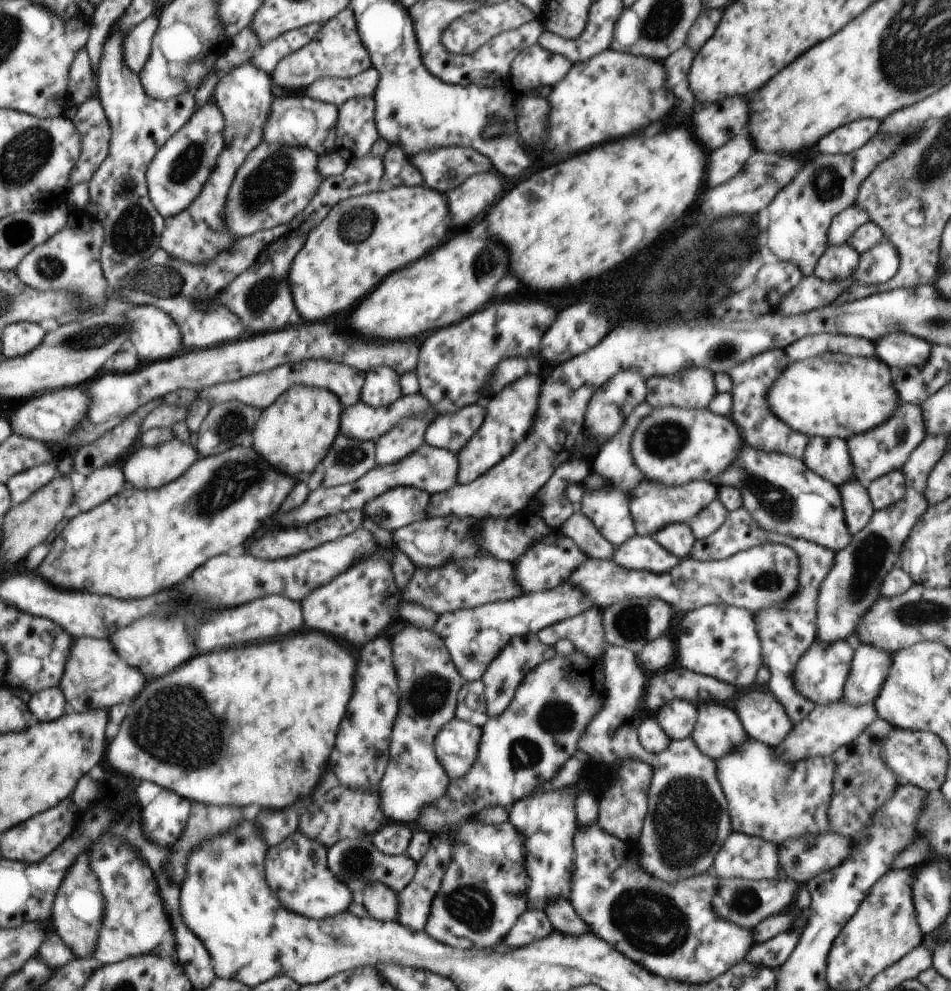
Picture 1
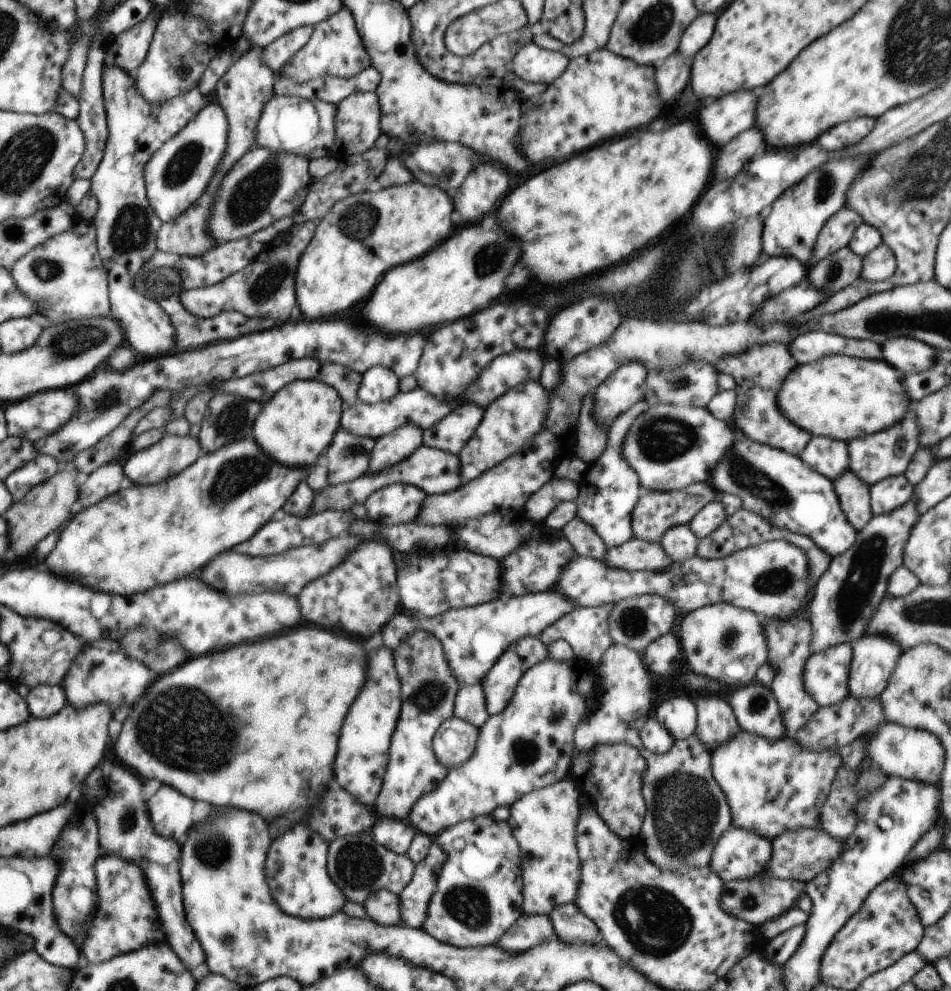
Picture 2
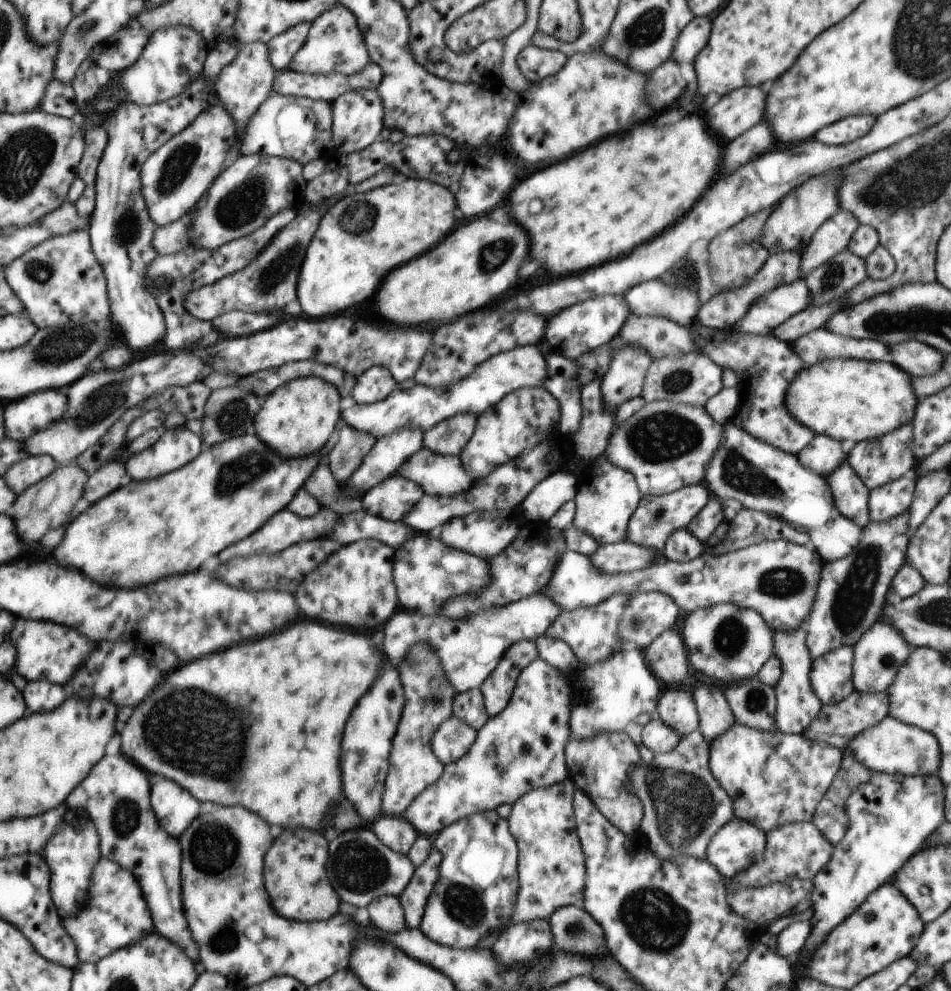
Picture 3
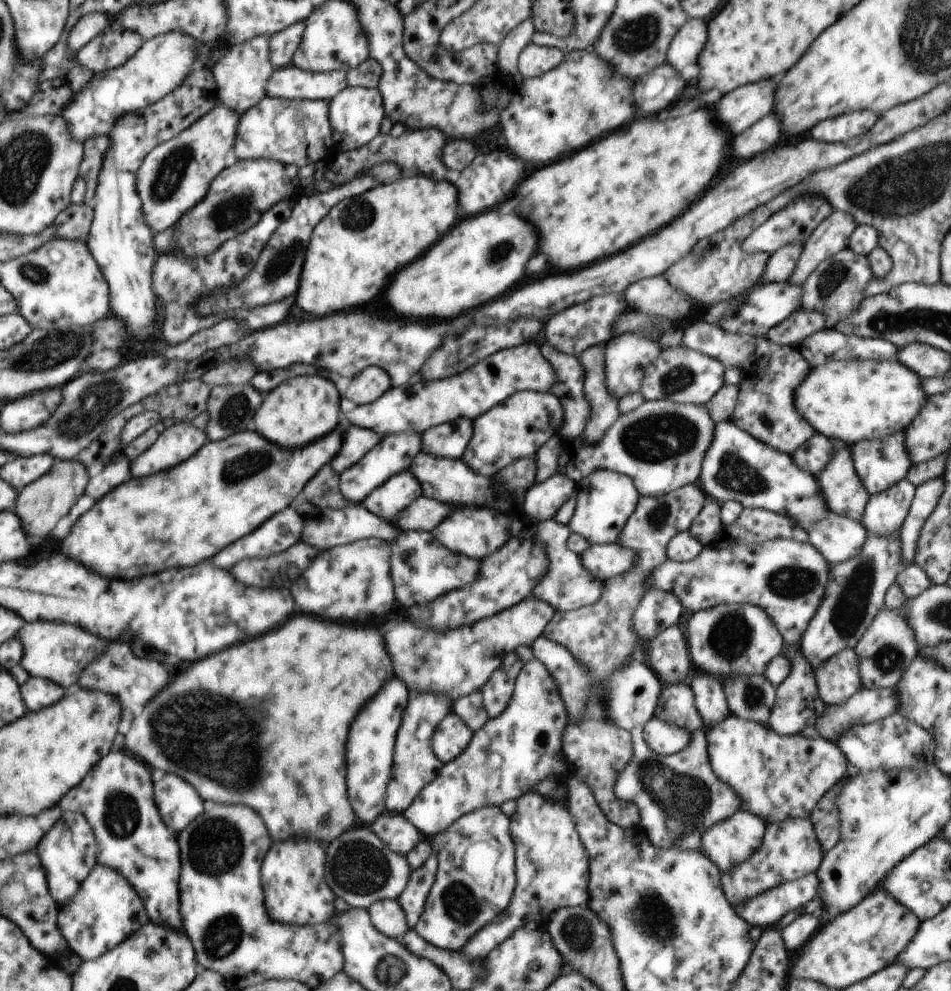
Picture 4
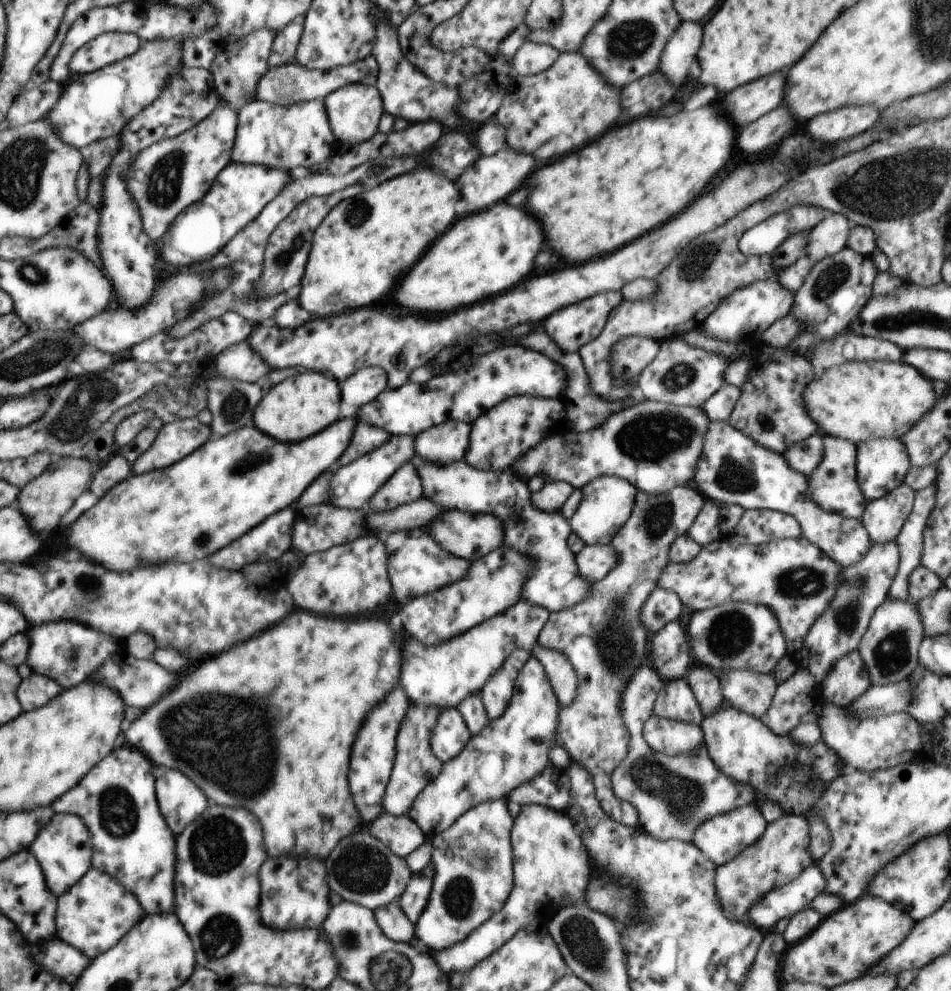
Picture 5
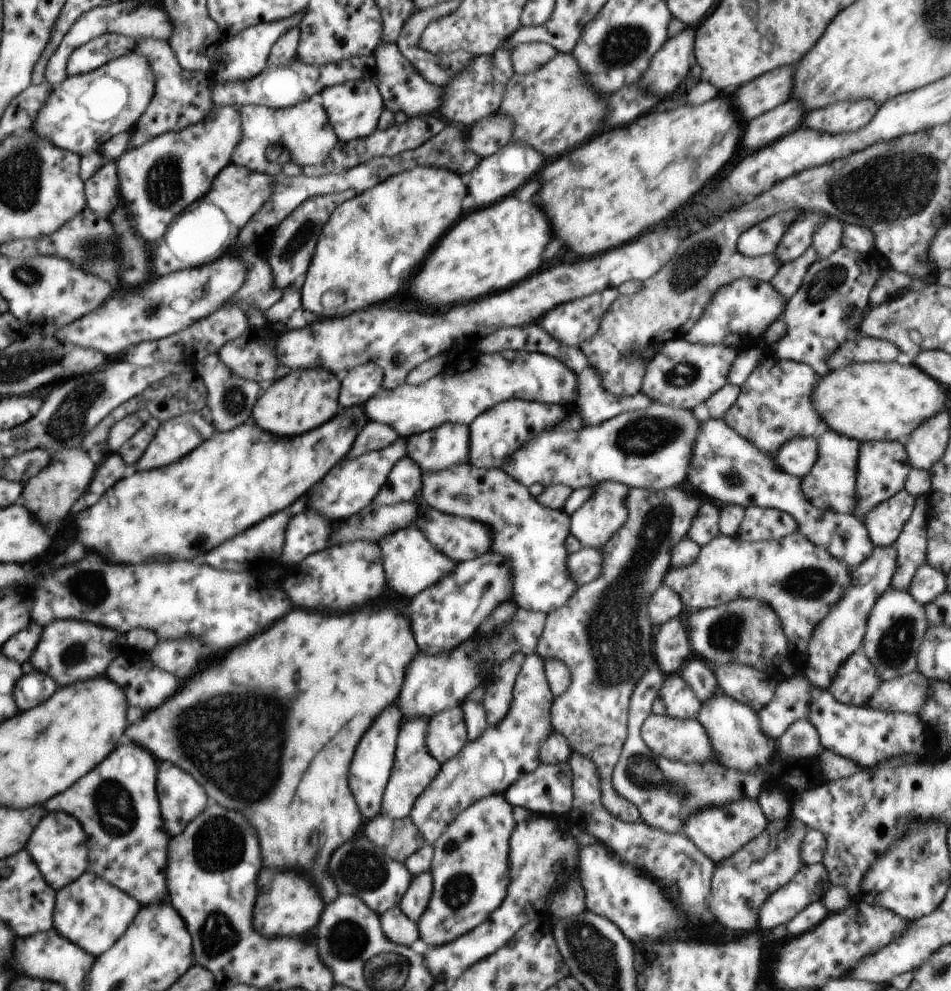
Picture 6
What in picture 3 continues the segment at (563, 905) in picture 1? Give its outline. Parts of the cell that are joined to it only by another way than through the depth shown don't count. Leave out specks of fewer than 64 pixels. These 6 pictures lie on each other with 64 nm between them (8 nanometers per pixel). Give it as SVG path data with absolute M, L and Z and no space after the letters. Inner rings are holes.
M563 906L558 908L552 916L550 916L550 930L554 936L554 946L558 950L566 950L572 954L582 954L582 956L590 956L594 958L594 954L598 956L610 956L608 947L605 945L606 937L602 926L590 916L582 907Z

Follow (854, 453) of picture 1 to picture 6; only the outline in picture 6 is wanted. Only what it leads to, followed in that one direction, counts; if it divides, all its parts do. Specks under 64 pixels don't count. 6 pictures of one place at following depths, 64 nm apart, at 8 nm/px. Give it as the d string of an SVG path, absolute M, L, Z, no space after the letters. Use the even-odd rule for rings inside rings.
M874 441L862 442L858 454L856 469L856 496L858 504L854 510L854 516L863 520L880 504L892 498L896 492L905 488L907 476L911 470L908 455L903 441Z

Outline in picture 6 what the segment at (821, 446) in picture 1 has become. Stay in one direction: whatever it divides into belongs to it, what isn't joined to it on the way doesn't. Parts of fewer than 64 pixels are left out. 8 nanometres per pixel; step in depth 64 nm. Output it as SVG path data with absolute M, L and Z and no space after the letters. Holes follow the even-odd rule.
M816 437L795 438L786 442L774 455L776 466L790 476L804 478L818 460L816 439Z

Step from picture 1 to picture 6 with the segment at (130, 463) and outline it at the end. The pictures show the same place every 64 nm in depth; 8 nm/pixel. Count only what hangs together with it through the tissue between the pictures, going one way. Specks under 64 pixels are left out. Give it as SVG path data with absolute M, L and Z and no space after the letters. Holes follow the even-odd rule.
M186 412L182 416L176 416L168 422L161 423L136 470L144 472L168 467L169 464L184 459L214 434L216 434L214 425L204 420L200 413Z

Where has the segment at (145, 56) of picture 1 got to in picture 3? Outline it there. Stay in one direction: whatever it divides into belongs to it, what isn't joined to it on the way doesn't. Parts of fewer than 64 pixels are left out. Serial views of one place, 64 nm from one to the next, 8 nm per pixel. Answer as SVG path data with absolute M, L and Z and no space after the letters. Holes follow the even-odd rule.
M136 22L122 28L118 34L101 40L90 50L88 59L92 60L98 68L119 75L121 72L126 72L126 68L130 68L142 56L148 43L148 32Z

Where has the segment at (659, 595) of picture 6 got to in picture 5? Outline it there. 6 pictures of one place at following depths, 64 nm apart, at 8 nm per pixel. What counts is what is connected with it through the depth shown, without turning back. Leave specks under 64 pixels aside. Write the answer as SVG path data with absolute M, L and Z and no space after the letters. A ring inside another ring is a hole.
M656 587L644 602L640 620L653 636L660 632L666 624L678 621L682 605L680 597L675 592Z

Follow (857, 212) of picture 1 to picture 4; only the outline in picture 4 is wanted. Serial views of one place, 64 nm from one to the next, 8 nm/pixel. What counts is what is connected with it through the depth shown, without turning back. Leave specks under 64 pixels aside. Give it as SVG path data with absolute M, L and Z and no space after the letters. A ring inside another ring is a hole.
M840 210L833 211L822 220L805 242L798 264L790 276L790 284L803 284L822 260L848 247L850 235L856 227L852 215Z

